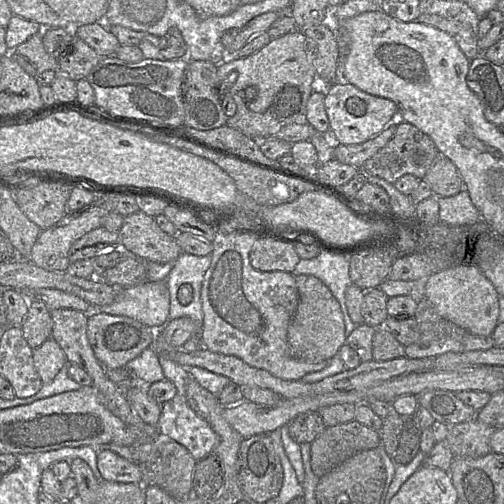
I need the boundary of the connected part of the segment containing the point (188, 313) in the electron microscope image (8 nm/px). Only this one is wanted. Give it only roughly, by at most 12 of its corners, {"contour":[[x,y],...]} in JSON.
{"contour":[[182,253],[165,282],[169,319],[203,323],[201,288],[212,256]]}

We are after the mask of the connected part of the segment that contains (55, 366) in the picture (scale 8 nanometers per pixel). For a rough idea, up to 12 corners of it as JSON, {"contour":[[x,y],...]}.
{"contour":[[52,338],[33,349],[34,367],[50,383],[67,362]]}

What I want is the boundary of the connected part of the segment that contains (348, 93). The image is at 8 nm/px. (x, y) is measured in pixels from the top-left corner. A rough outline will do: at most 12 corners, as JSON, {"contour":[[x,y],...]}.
{"contour":[[340,79],[325,89],[330,139],[361,144],[396,118],[393,101]]}

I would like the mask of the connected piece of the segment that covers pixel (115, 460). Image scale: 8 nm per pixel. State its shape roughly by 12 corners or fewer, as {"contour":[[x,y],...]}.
{"contour":[[110,450],[97,453],[106,481],[142,484],[139,464]]}

